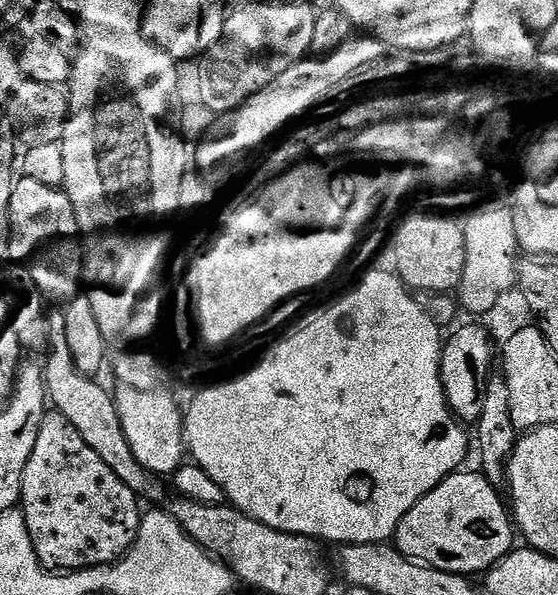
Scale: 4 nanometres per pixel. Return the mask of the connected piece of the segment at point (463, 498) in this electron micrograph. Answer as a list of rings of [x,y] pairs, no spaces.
[[[455,472],[448,475],[436,489],[428,492],[428,496],[420,499],[416,508],[412,508],[412,512],[408,512],[408,516],[404,516],[404,520],[400,520],[392,542],[404,557],[412,559],[413,562],[421,562],[423,566],[431,566],[453,574],[467,576],[479,574],[482,576],[515,549],[516,527],[503,495],[502,498],[498,495],[499,487],[490,483],[485,474],[481,472],[462,473]]]

